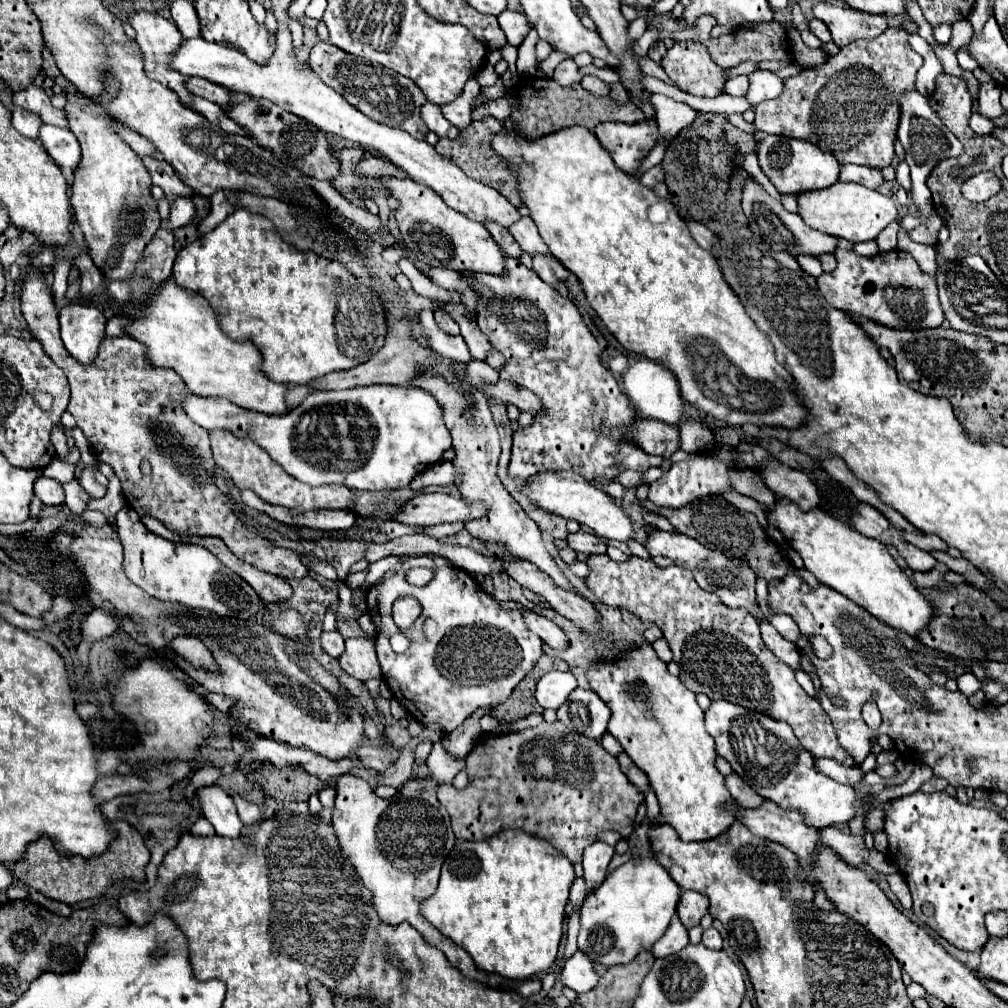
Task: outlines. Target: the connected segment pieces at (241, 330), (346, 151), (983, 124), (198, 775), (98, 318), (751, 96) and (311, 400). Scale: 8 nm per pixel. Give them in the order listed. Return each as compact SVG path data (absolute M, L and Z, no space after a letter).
M234 210L212 232L184 246L176 256L172 278L210 302L220 328L232 340L250 340L262 354L260 370L280 384L308 384L332 370L350 370L370 360L386 338L384 306L370 286L360 284L336 260L326 260L314 252L298 252L280 238L268 218L244 210Z
M344 148L340 153L340 161L352 161L352 172L356 174L354 171L355 162L362 158L364 150L360 150L360 148Z
M974 114L972 118L970 118L970 128L976 132L976 134L982 134L982 136L986 136L986 134L992 134L992 130L996 128L988 118L984 118L984 116L980 116L980 114Z
M206 766L206 768L196 770L194 776L190 778L188 788L184 790L184 796L186 796L186 798L192 798L194 788L202 788L202 786L206 786L206 784L212 784L212 782L218 780L220 776L222 776L222 768L216 768L216 766Z
M68 304L60 310L60 332L68 352L82 364L90 364L104 338L104 312L86 304Z
M756 70L752 74L748 74L748 80L750 80L750 88L746 92L746 100L756 106L764 100L772 100L772 98L778 98L782 94L782 80L770 72L770 70Z
M360 386L360 388L348 388L348 390L338 390L338 392L314 392L310 396L306 396L306 400L294 408L292 412L284 414L284 416L268 416L268 414L256 414L252 410L244 410L236 404L232 404L230 400L226 398L200 398L200 396L194 396L194 394L186 394L184 396L184 410L186 414L196 422L200 424L202 428L206 430L228 430L232 432L234 436L248 436L248 440L252 440L254 444L260 444L260 448L264 448L272 460L276 464L280 464L292 478L304 482L304 484L310 484L310 486L322 486L322 484L342 484L342 486L348 486L348 488L354 488L354 490L394 490L394 488L406 488L412 478L422 472L424 468L428 468L430 464L436 464L442 456L444 450L448 450L452 446L452 438L450 438L450 432L448 428L444 426L444 420L442 420L442 408L438 406L438 402L434 400L432 394L420 390L420 388L414 388L414 386Z

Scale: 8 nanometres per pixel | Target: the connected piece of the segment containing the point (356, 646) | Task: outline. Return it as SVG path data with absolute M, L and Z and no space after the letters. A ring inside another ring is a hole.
M372 636L348 638L346 650L338 658L340 666L354 678L368 682L372 678L382 678L382 670L376 658L376 640Z

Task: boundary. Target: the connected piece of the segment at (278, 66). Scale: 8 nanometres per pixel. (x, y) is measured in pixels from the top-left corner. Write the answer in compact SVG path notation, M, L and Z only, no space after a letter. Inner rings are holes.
M278 23L276 49L266 64L256 64L248 60L248 56L244 56L244 52L240 52L238 48L228 48L222 44L206 42L204 38L192 38L192 40L186 40L180 46L180 50L172 56L170 66L184 76L200 76L216 84L222 84L232 92L244 92L254 98L272 100L282 110L302 116L304 120L318 126L322 132L336 134L350 142L376 150L380 156L388 158L398 168L402 168L412 180L424 186L430 186L450 208L454 208L456 212L464 214L470 220L476 220L480 224L496 222L504 228L510 228L516 220L520 220L518 210L502 194L498 194L490 186L480 184L478 180L468 178L456 164L452 164L452 160L446 160L444 156L440 156L434 150L434 146L430 146L424 140L412 138L408 132L400 128L390 128L386 124L378 124L370 120L368 116L362 116L362 112L358 112L352 104L348 104L338 92L328 88L312 72L308 64L302 64L294 56L292 36L287 23Z

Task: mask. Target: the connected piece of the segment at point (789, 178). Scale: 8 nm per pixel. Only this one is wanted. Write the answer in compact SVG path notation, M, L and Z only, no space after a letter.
M766 136L758 142L758 160L764 174L780 190L780 194L798 194L806 190L828 188L838 182L840 164L830 152L822 152L814 144L786 136Z

